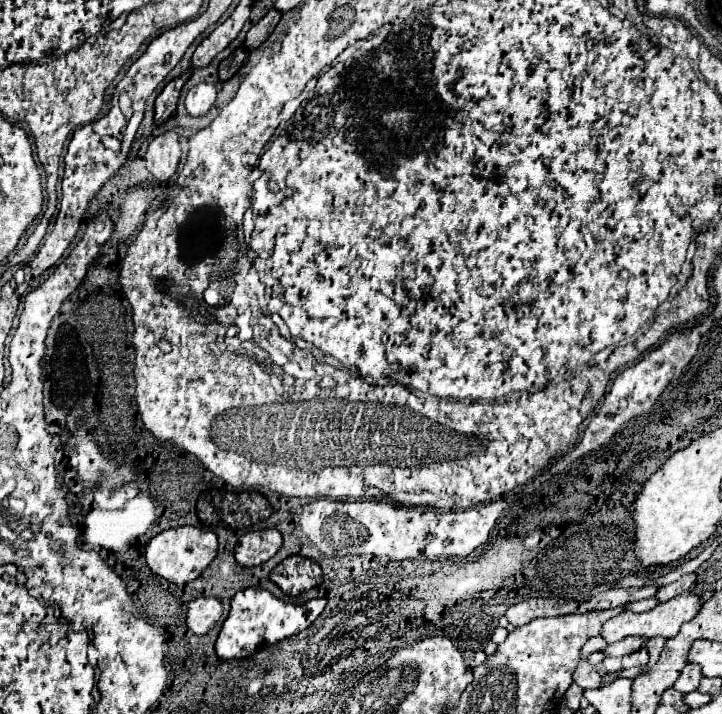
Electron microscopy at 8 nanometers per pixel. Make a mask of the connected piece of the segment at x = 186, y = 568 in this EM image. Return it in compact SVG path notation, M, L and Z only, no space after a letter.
M191 525L161 531L153 539L149 539L149 543L145 547L145 557L147 557L149 569L155 575L159 575L175 585L183 585L191 579L197 579L197 575L203 573L203 569L215 559L215 555L217 555L217 535L211 531L201 531Z

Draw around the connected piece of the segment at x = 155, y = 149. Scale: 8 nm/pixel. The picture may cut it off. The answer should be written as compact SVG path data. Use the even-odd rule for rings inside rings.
M165 131L149 143L149 149L145 153L147 169L153 173L155 179L167 181L177 171L179 155L181 155L181 149L177 141L177 133Z

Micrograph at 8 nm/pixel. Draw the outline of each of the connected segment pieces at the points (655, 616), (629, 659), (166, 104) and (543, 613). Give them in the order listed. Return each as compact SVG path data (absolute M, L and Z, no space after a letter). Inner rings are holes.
M687 593L681 597L673 597L667 603L659 603L655 609L651 609L647 613L625 611L625 613L609 619L607 623L603 623L601 637L607 643L615 643L615 641L621 641L631 635L639 635L639 637L647 637L647 639L661 635L661 637L669 639L679 631L679 627L685 621L695 617L697 611L699 611L699 597Z
M641 647L639 651L623 657L623 669L631 669L631 667L641 667L641 665L647 665L649 661L649 653L647 653L647 647Z
M189 71L185 75L181 75L181 77L169 81L165 85L165 89L161 91L161 95L157 97L157 101L155 101L155 121L157 121L157 125L163 123L163 121L167 121L167 119L171 119L175 115L177 99L179 99L181 87L187 81L187 77L189 77Z
M527 599L521 601L505 611L505 617L511 625L519 627L535 617L557 617L557 615L569 615L575 613L579 607L573 599Z

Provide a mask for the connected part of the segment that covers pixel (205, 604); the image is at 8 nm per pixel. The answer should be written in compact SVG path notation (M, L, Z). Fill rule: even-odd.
M195 597L187 605L187 621L185 623L195 635L205 635L215 627L215 623L219 621L221 615L223 615L223 607L217 599Z

